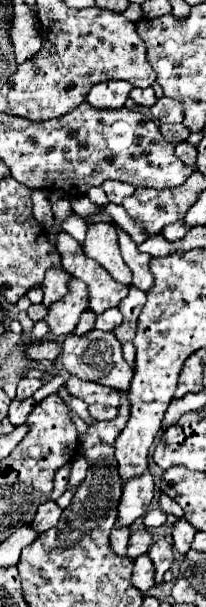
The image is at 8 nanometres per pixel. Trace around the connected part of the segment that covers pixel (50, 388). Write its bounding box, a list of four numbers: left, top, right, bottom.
[34,374,64,402]

